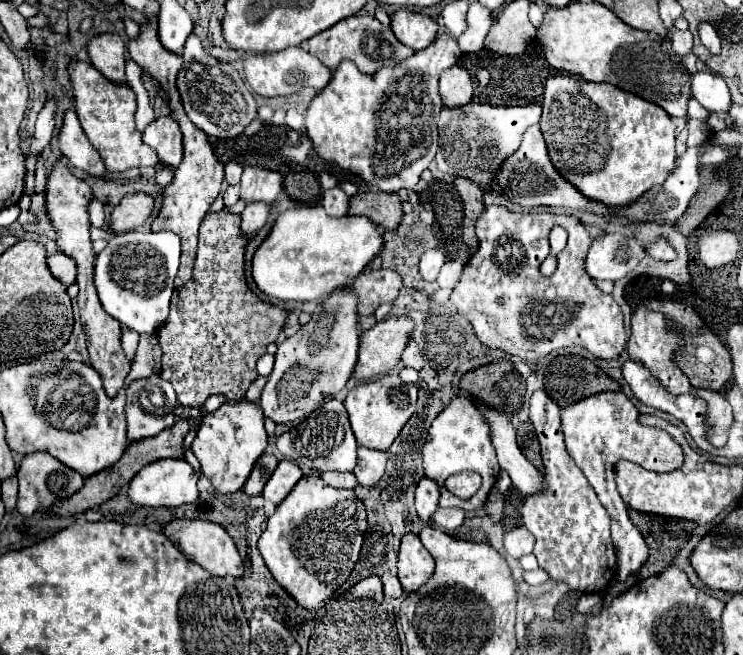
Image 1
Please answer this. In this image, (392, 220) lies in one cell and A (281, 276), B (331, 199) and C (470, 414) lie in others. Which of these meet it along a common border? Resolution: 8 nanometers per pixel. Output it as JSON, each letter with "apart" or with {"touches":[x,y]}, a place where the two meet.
{"A":{"touches":[364,216]},"B":{"touches":[348,205]},"C":"apart"}

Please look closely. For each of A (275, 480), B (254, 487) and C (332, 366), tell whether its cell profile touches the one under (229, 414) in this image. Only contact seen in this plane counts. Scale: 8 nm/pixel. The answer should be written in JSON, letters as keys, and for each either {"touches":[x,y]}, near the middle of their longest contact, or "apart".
{"A":"apart","B":{"touches":[251,470]},"C":{"touches":[261,409]}}

